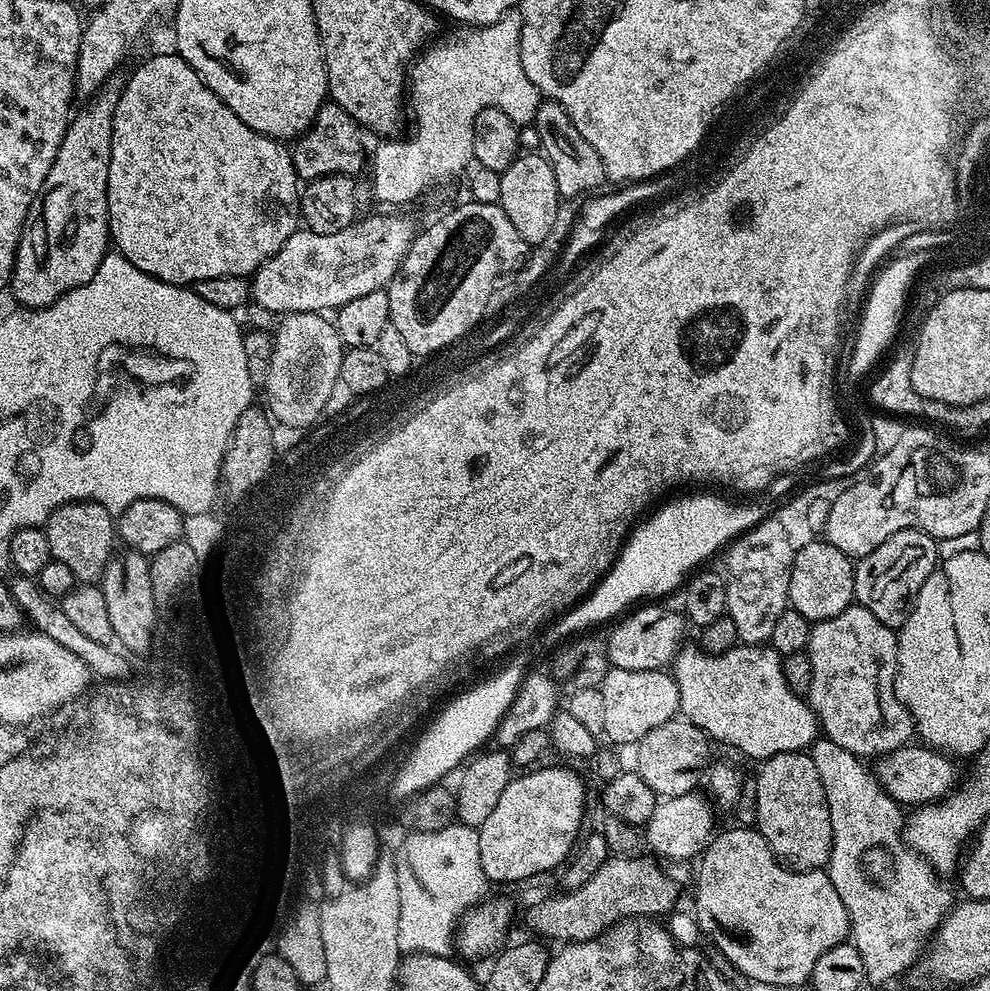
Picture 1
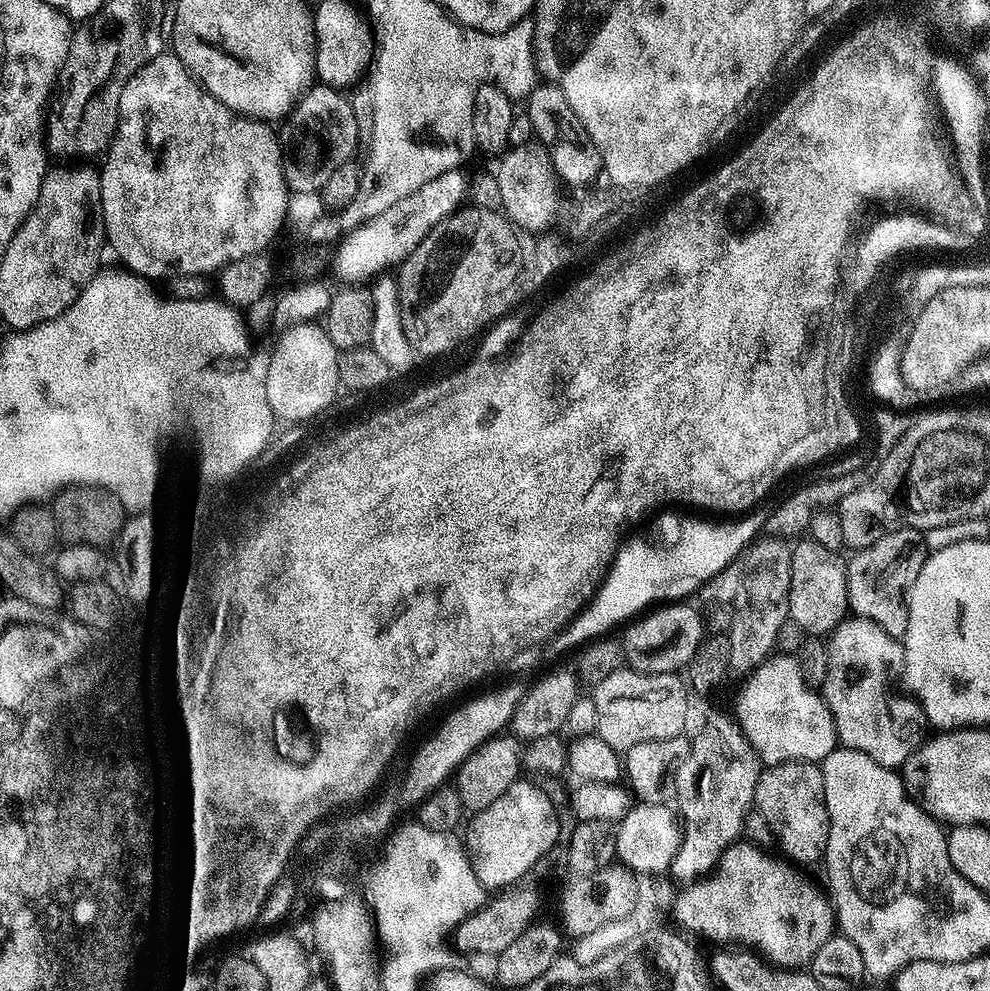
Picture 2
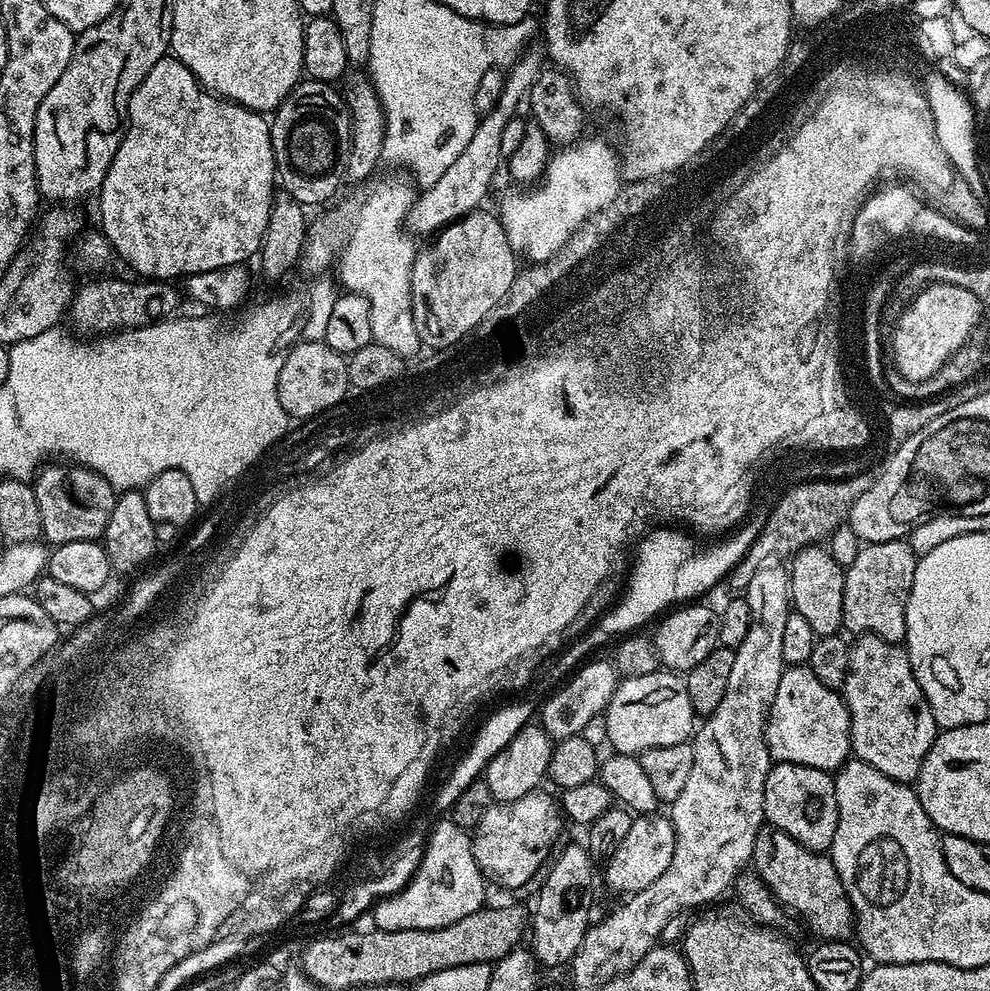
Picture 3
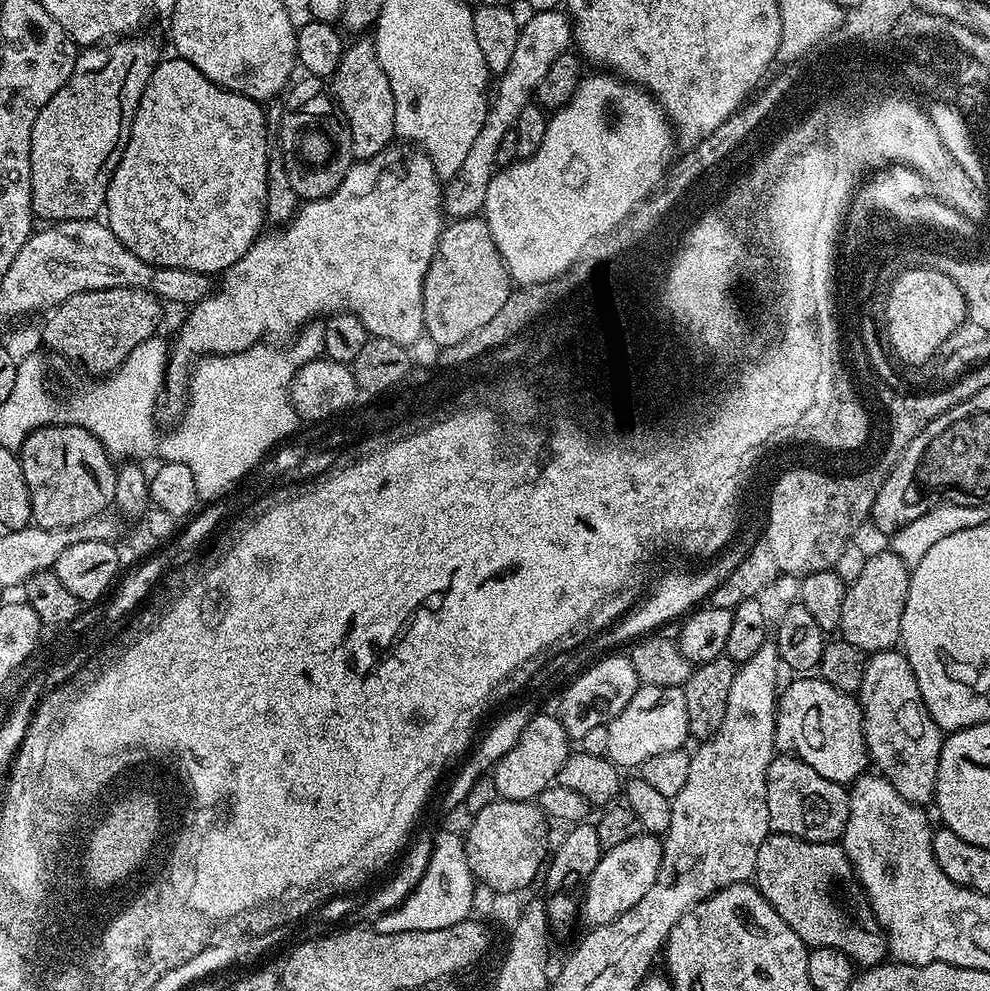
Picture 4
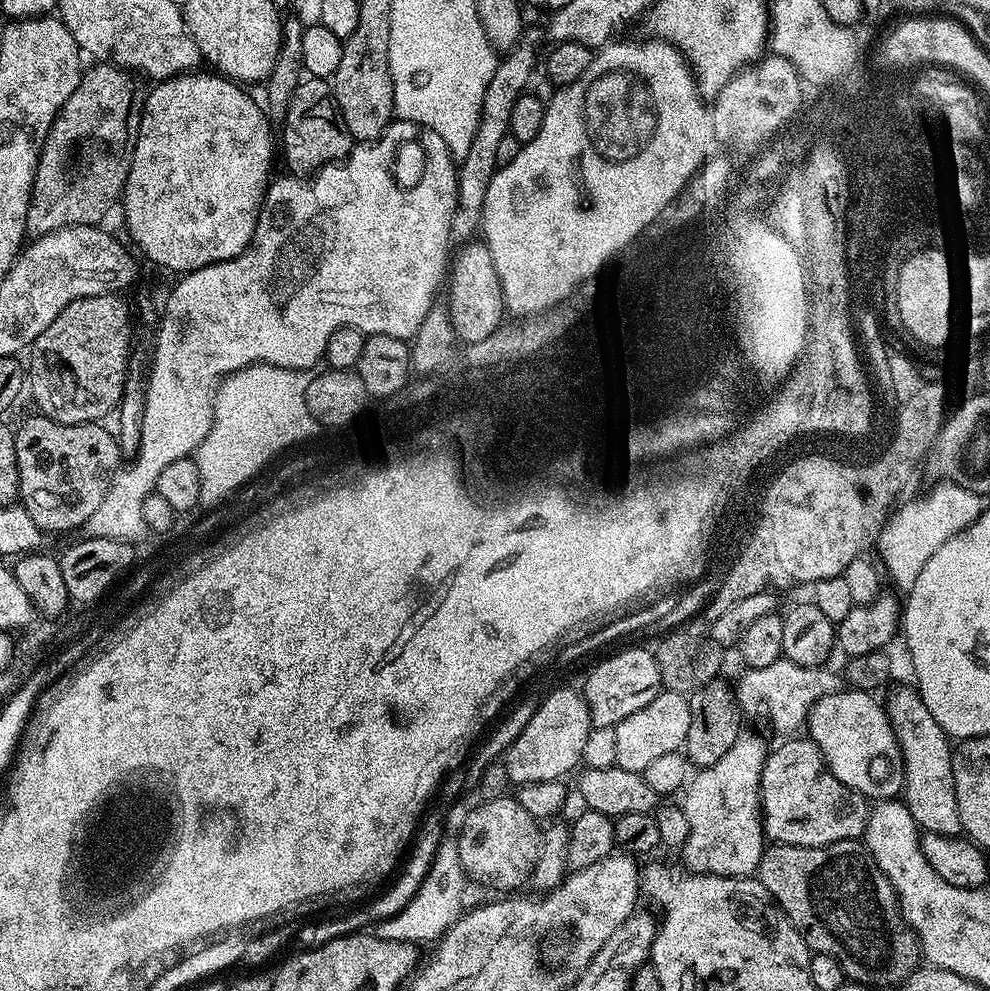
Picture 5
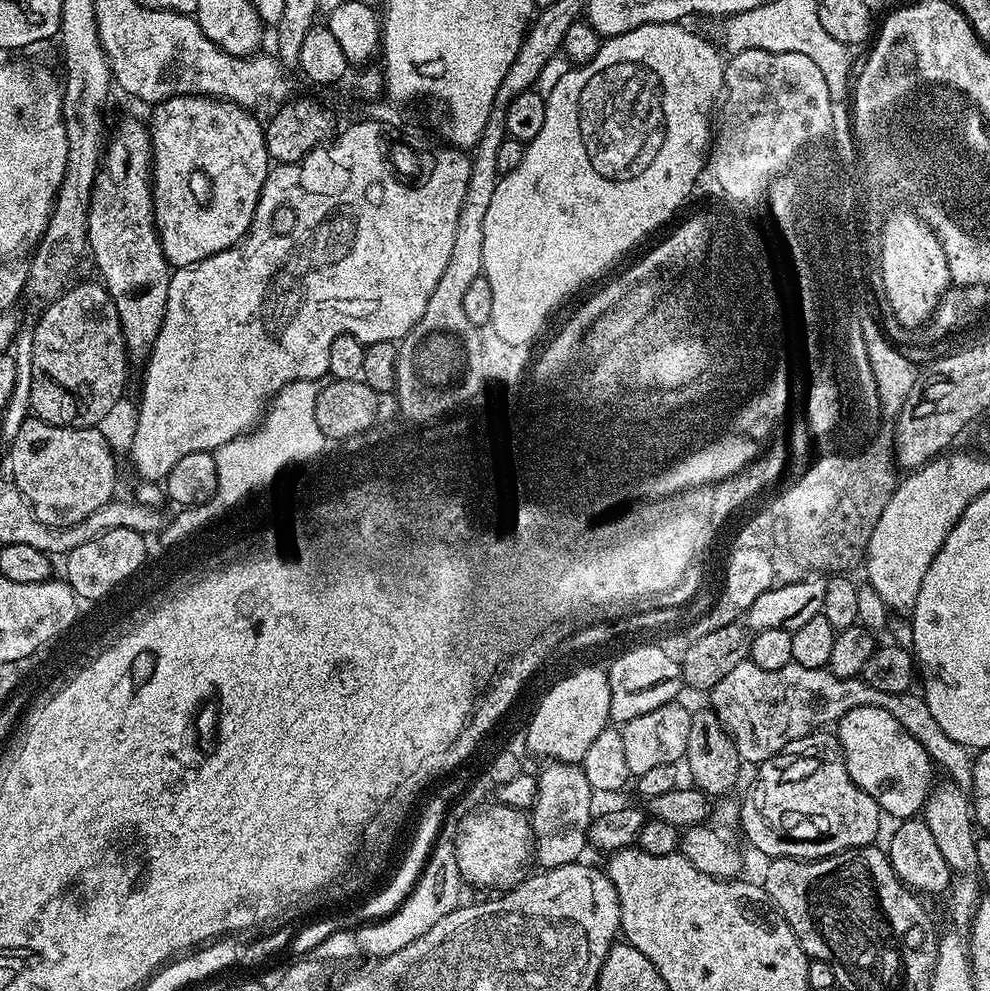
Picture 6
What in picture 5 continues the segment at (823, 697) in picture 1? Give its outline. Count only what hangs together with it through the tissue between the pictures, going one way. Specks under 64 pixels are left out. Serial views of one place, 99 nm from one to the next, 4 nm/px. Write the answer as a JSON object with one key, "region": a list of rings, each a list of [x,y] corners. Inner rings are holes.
{"region":[[[915,687],[894,689],[886,699],[886,713],[904,757],[902,800],[907,804],[916,827],[943,836],[960,836],[962,829],[952,773],[954,748],[949,736],[938,722],[934,722],[934,714],[926,710]]]}

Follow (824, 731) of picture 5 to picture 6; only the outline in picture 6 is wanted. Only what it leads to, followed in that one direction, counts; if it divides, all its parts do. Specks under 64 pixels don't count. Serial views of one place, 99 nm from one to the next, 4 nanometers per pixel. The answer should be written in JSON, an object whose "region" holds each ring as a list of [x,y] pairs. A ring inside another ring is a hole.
{"region":[[[858,706],[839,720],[835,725],[834,735],[844,750],[844,765],[850,778],[862,790],[866,790],[870,798],[874,798],[874,802],[885,817],[893,816],[893,821],[899,822],[921,815],[928,794],[934,787],[934,779],[932,780],[934,765],[926,750],[918,742],[918,738],[914,738],[914,734],[910,734],[910,730],[902,726],[902,722],[896,721],[893,716],[886,714],[886,710],[878,706]]]}

